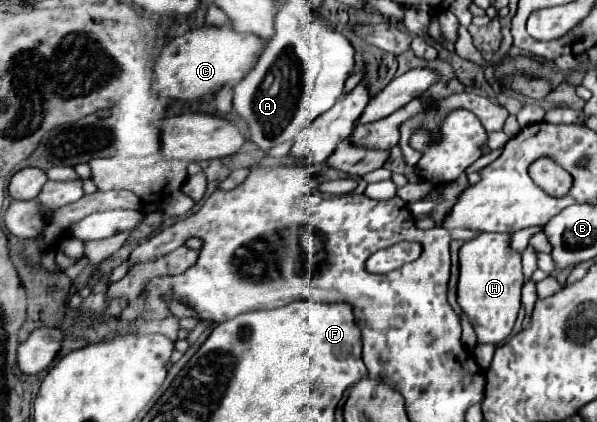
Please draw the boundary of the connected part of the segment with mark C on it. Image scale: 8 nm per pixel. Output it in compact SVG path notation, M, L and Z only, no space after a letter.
M231 24L221 28L195 28L171 40L155 62L153 88L161 96L193 102L215 94L225 84L237 84L253 68L259 54L259 38L251 34L235 34Z

